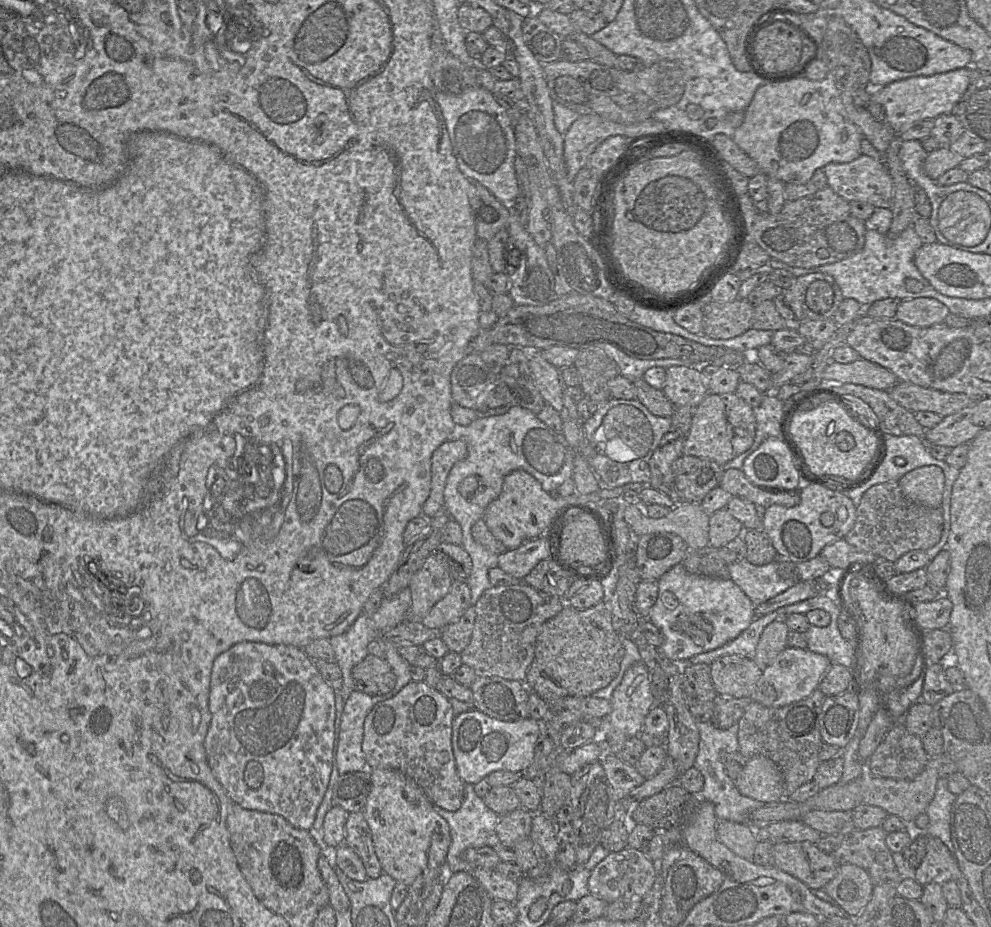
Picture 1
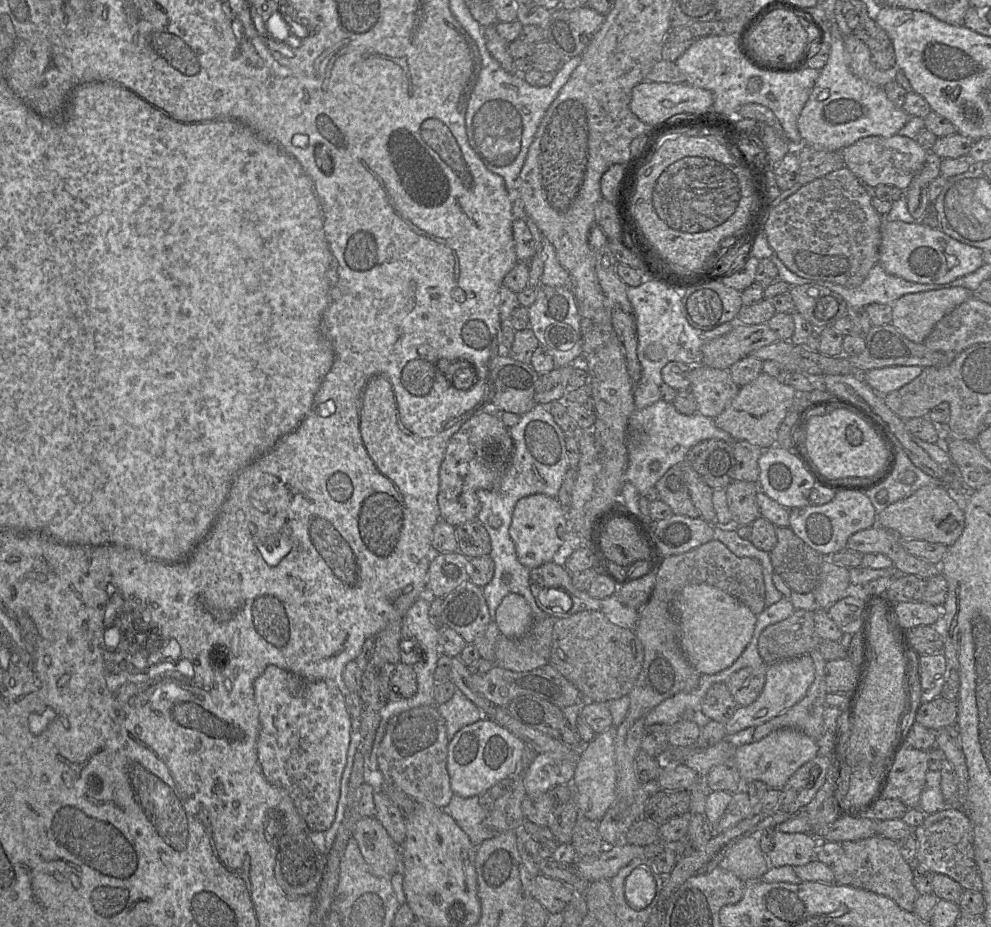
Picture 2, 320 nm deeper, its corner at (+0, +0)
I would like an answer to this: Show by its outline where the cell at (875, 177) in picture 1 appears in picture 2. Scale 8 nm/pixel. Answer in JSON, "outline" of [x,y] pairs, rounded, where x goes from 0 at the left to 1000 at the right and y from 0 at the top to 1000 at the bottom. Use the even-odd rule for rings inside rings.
{"outline":[[[903,145],[899,148],[875,147],[850,161],[855,180],[871,200],[882,204],[885,200],[901,200],[911,206],[928,186],[936,163],[922,150]]]}

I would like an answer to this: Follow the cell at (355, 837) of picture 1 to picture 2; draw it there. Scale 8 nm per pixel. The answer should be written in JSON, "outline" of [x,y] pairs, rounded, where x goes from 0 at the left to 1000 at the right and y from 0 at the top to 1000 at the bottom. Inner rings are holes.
{"outline":[[[377,853],[377,881],[386,890],[399,909],[405,912],[410,903],[409,879],[386,854]]]}

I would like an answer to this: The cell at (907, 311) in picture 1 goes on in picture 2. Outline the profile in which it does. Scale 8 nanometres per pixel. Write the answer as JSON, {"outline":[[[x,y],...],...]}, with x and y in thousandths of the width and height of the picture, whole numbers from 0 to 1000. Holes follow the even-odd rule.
{"outline":[[[973,310],[914,317],[900,329],[900,351],[915,366],[931,370],[943,351],[981,317]]]}

